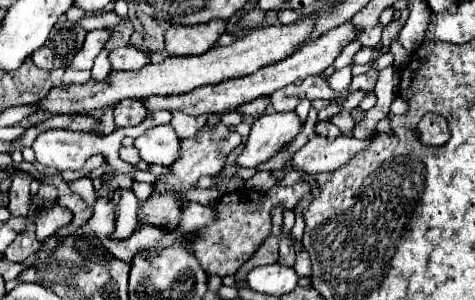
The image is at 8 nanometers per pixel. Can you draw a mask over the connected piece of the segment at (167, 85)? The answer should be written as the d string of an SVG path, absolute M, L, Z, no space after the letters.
M304 17L292 25L276 25L276 27L260 27L246 33L242 39L236 39L230 47L212 47L204 55L196 57L168 57L164 63L150 63L138 71L110 71L106 81L88 79L86 83L58 85L50 89L50 95L38 103L38 111L46 113L84 113L108 105L116 105L126 97L146 99L152 95L182 95L200 85L216 85L224 79L252 75L260 67L276 63L288 57L298 43L302 43L312 29L310 17Z

